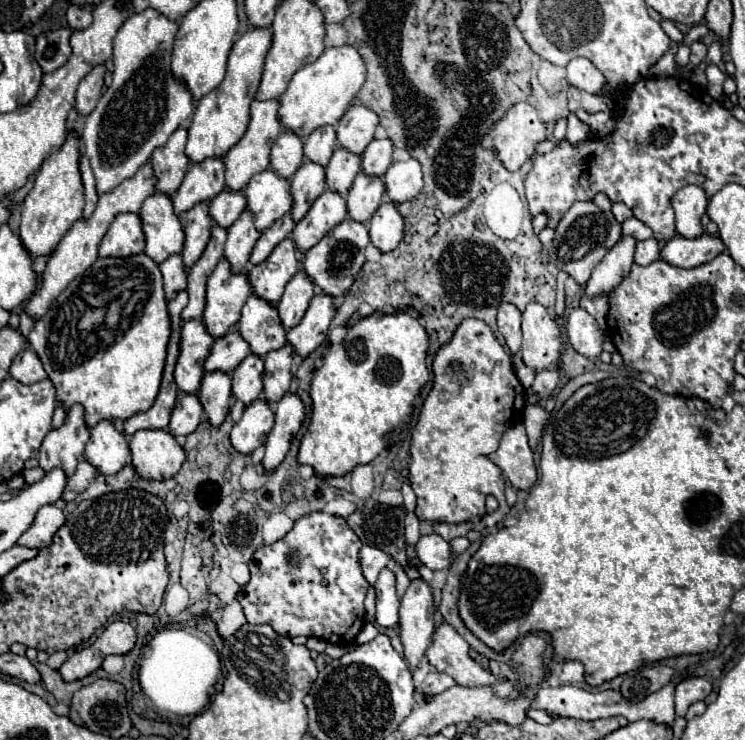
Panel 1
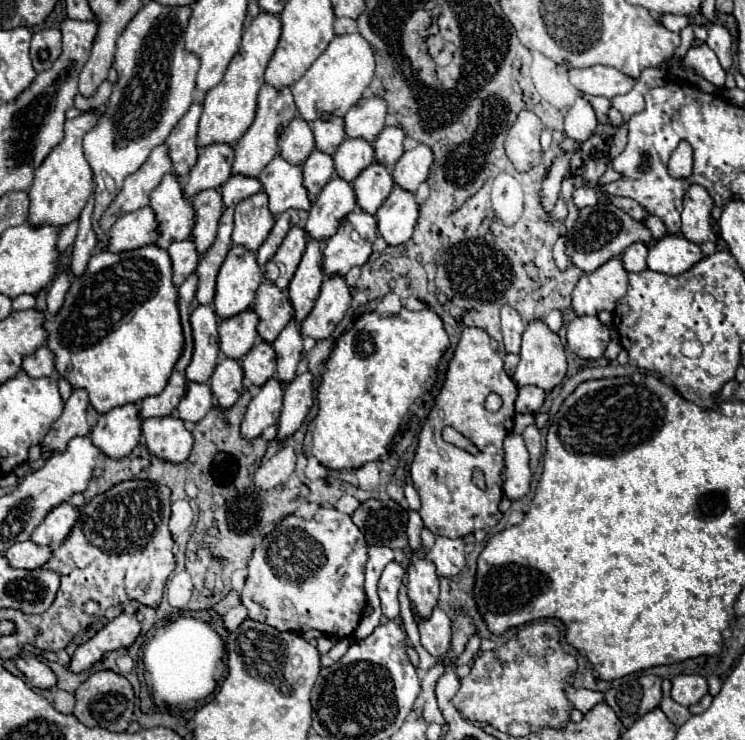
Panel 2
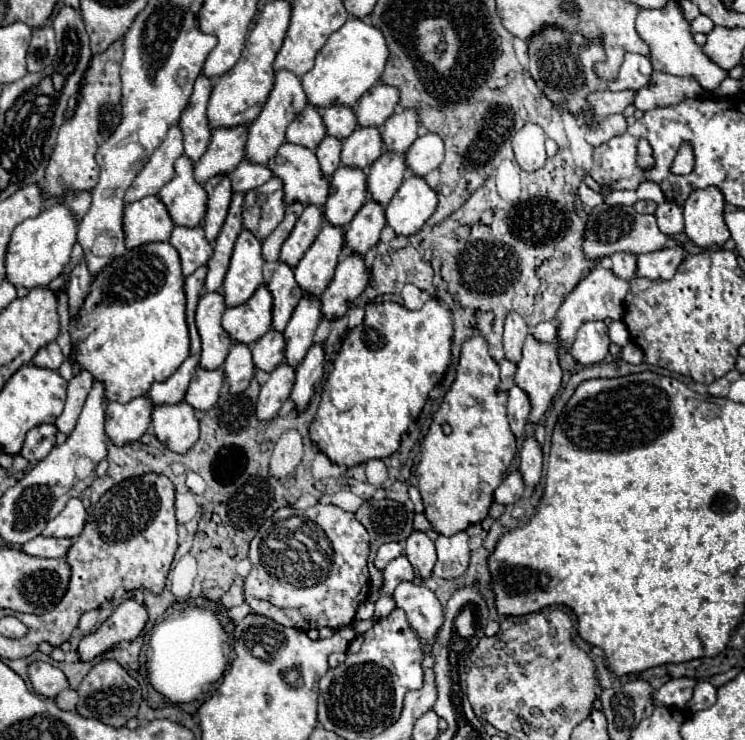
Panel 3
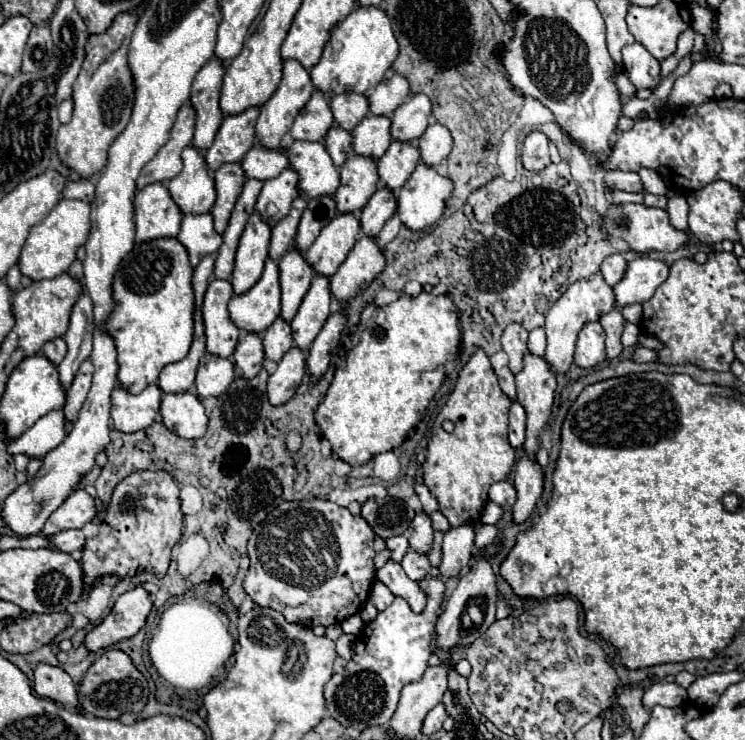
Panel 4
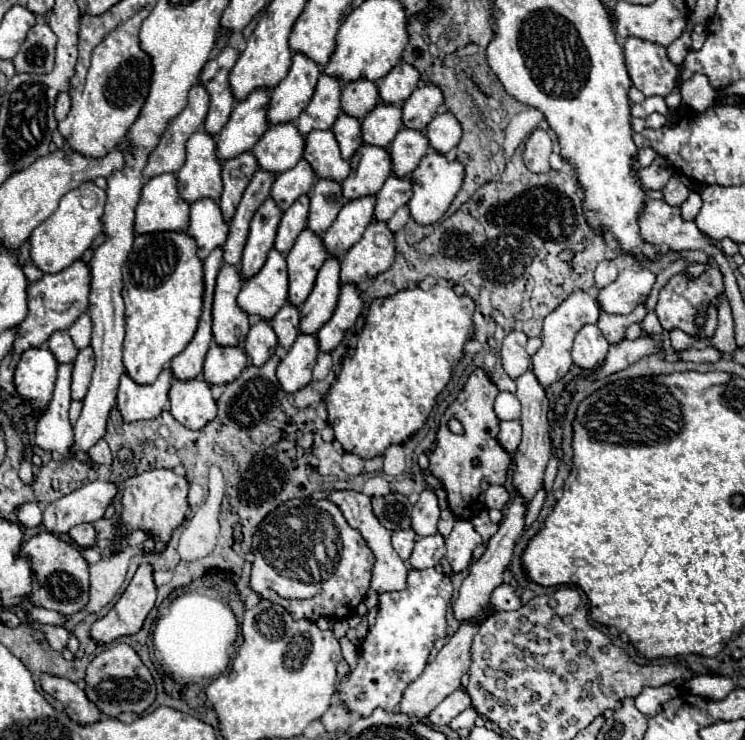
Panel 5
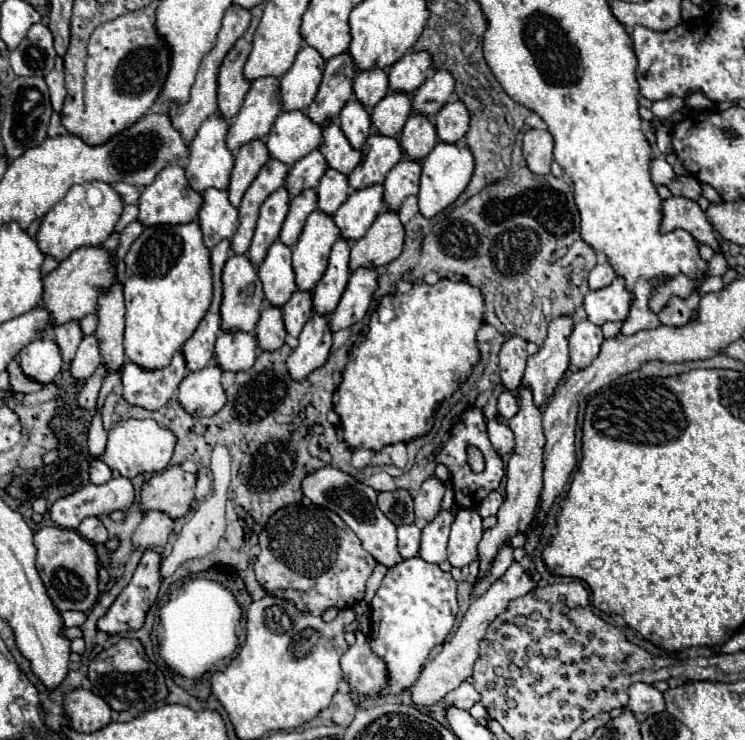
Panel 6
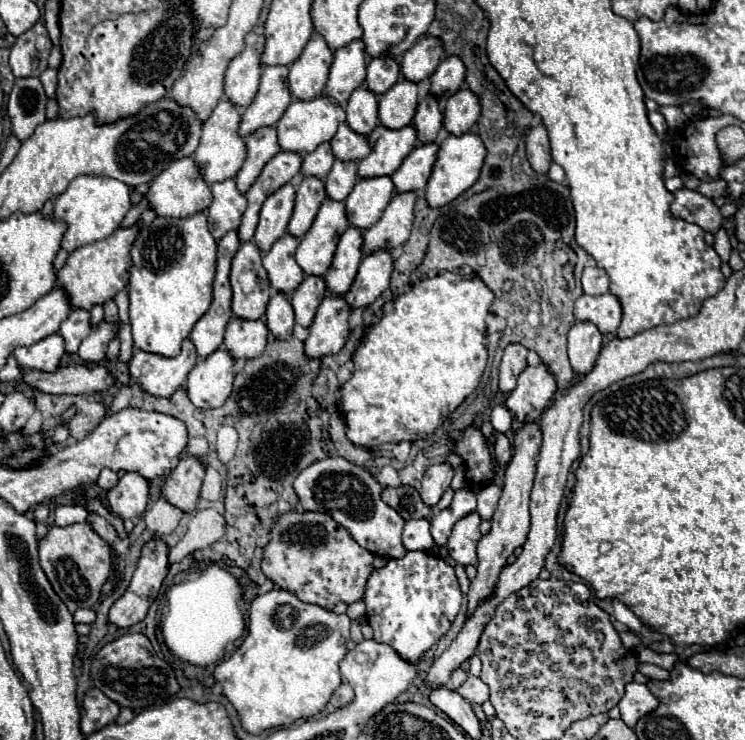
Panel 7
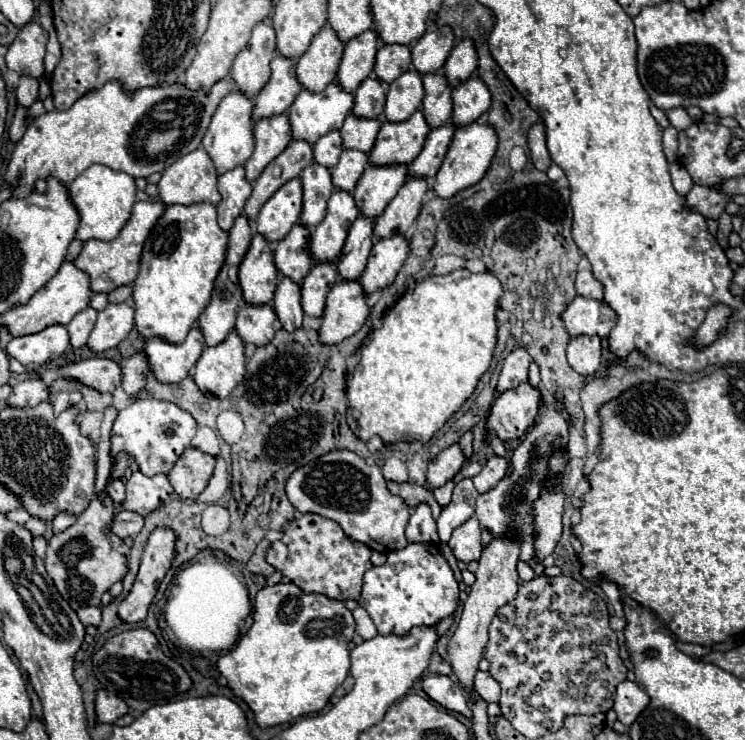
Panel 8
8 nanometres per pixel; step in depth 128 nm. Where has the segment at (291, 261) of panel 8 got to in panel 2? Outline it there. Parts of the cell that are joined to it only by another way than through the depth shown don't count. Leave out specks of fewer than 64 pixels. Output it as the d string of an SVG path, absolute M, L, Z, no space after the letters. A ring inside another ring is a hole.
M252 308L230 318L222 318L218 326L220 350L230 358L240 360L258 342L256 322L258 318Z

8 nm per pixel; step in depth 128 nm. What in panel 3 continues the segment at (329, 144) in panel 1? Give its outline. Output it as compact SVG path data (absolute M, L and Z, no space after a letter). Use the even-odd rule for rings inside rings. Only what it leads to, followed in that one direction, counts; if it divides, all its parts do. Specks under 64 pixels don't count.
M328 106L322 110L322 118L328 134L340 140L348 138L358 126L358 118L354 114L354 108L350 106Z

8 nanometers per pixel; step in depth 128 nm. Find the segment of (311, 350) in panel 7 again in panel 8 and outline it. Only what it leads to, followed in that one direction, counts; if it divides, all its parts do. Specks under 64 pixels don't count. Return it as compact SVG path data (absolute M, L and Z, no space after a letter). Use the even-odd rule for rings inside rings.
M340 280L326 298L326 310L320 326L324 344L338 344L362 328L370 316L364 288L358 280Z

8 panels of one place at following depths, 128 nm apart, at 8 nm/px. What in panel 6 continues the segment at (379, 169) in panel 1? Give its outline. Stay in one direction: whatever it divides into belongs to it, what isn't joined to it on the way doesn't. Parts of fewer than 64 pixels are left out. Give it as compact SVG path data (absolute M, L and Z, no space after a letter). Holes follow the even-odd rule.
M436 70L412 96L412 106L416 114L434 116L452 96L456 80L448 70Z

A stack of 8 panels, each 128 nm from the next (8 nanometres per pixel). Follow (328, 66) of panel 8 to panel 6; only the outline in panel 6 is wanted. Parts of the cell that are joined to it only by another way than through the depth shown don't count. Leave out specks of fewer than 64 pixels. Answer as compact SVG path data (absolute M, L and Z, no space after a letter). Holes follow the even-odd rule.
M302 46L292 68L280 78L284 110L306 110L322 82L326 60L312 46Z

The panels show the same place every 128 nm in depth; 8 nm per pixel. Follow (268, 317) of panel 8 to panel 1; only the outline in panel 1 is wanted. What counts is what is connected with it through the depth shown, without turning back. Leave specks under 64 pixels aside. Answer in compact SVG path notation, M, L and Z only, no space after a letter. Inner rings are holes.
M178 394L178 402L172 410L172 418L168 428L174 436L188 436L196 430L196 426L202 422L204 408L198 394Z

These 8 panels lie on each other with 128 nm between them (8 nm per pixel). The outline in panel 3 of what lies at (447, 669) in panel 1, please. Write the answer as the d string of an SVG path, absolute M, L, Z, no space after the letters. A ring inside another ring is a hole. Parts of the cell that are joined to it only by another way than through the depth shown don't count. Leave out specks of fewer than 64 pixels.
M400 582L394 590L394 600L398 608L404 608L408 622L418 632L418 636L424 642L434 644L438 628L444 622L442 604L438 602L436 594L424 584Z

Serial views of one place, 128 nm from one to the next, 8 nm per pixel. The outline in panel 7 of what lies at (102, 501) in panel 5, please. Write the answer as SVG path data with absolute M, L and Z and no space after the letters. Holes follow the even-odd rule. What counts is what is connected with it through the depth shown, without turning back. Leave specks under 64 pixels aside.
M126 472L126 476L120 478L118 486L106 492L104 500L106 506L120 518L136 518L148 506L150 480L146 480L138 472ZM78 504L58 506L54 516L56 516L56 526L70 526L76 522L84 522L88 518L88 510L84 506L78 506Z

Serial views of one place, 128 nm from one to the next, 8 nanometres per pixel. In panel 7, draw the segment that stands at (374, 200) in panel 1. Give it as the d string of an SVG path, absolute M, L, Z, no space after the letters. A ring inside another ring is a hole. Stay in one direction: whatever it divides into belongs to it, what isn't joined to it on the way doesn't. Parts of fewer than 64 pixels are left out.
M428 94L416 110L416 116L412 120L416 132L418 132L418 140L422 142L434 142L438 136L438 130L442 128L442 110L440 110L440 100L434 94Z

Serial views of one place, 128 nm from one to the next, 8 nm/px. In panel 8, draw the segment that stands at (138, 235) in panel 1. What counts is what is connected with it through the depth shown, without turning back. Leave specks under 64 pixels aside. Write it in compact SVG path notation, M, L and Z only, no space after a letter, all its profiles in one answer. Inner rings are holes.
M198 148L182 158L178 158L172 166L162 172L158 182L160 200L166 206L172 204L196 204L196 202L220 202L218 192L218 172L208 158L208 152Z

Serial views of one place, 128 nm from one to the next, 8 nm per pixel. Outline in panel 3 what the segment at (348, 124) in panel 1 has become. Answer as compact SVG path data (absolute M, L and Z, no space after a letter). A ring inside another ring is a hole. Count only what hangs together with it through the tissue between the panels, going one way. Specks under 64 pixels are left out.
M378 82L368 94L360 98L356 104L356 116L360 126L376 126L380 128L386 118L390 118L400 102L400 90L396 86L388 86L384 82Z

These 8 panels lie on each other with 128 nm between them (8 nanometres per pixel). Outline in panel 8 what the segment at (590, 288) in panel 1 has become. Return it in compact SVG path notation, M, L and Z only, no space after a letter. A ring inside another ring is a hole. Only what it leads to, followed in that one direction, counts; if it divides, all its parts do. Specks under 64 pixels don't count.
M522 382L518 388L498 394L486 418L484 440L490 440L488 432L496 432L496 438L502 442L522 438L536 418L540 396L540 390L532 388L528 382Z

